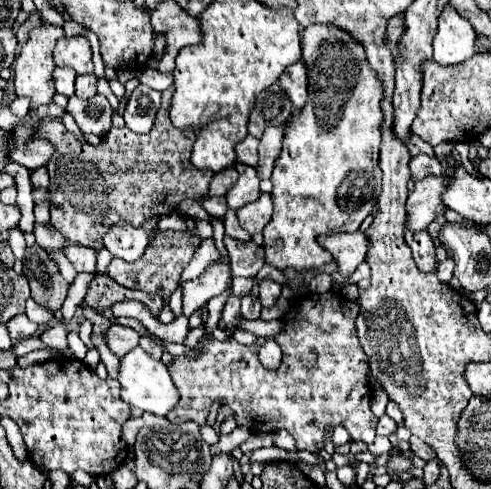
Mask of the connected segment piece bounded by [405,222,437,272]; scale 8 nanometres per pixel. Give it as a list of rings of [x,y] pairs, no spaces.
[[[405,222],[405,242],[407,246],[411,248],[413,252],[413,258],[419,266],[419,270],[423,272],[433,272],[435,270],[435,244],[433,240],[429,238],[429,232],[427,230],[419,230],[419,232],[411,232],[407,228],[407,222]]]

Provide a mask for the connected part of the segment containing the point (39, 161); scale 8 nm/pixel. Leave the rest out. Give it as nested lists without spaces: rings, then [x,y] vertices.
[[[29,140],[27,144],[9,146],[9,150],[7,150],[7,158],[11,162],[19,162],[29,170],[45,166],[47,158],[51,158],[51,154],[53,154],[53,146],[47,140]]]

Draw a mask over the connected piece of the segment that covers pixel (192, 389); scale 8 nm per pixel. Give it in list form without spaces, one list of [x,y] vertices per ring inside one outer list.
[[[309,294],[295,302],[295,306],[285,314],[283,330],[279,336],[275,336],[275,342],[283,350],[283,362],[277,370],[267,370],[257,358],[257,352],[265,338],[257,338],[253,346],[237,344],[233,338],[227,340],[201,340],[199,344],[205,344],[205,352],[199,358],[187,358],[187,356],[175,356],[169,364],[169,374],[181,394],[181,400],[177,402],[175,410],[167,414],[167,418],[173,424],[181,424],[185,420],[193,420],[199,426],[207,422],[209,408],[215,400],[221,400],[227,404],[239,426],[247,426],[253,432],[275,432],[275,430],[289,430],[295,438],[297,450],[307,450],[313,454],[319,454],[323,450],[323,430],[333,428],[337,424],[343,424],[353,440],[363,440],[365,444],[371,444],[375,440],[375,426],[377,418],[373,416],[369,404],[371,404],[371,390],[367,386],[367,374],[369,374],[369,362],[367,354],[359,346],[357,338],[357,314],[361,306],[357,300],[347,300],[333,294]]]

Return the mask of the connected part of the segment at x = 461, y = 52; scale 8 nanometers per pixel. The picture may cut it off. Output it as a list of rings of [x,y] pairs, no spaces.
[[[449,4],[437,22],[433,38],[433,58],[439,64],[459,64],[475,54],[475,30],[467,18],[463,18]]]

